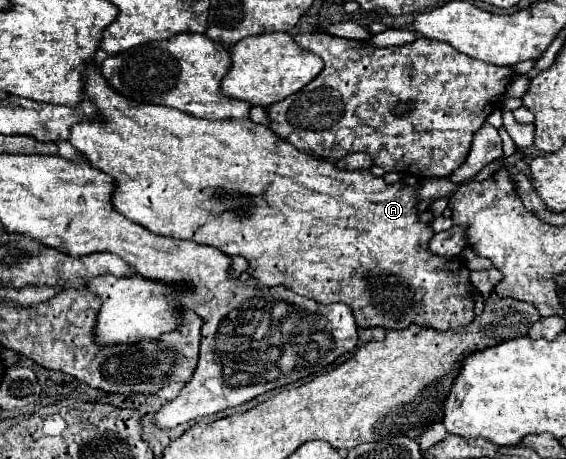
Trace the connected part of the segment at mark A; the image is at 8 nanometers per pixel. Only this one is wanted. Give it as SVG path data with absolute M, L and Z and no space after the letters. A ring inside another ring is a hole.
M90 64L90 68L86 68L86 88L84 90L86 90L86 96L98 106L102 122L98 122L98 120L96 122L80 122L80 124L72 126L70 144L84 158L88 158L88 162L94 168L98 168L114 178L116 190L114 190L112 204L128 220L142 224L144 228L148 228L150 232L154 232L158 236L170 236L170 238L178 238L178 240L194 240L196 244L214 246L228 256L244 256L250 262L248 274L252 278L256 278L262 286L268 286L268 288L286 286L292 292L306 296L306 298L312 298L320 304L334 304L334 302L348 304L354 310L358 326L362 326L362 328L380 326L384 330L394 330L394 328L404 330L410 324L418 324L418 326L426 326L426 328L442 332L442 330L466 326L474 318L472 292L476 288L470 284L470 270L466 270L464 260L436 256L428 250L428 242L432 240L432 236L436 232L432 228L428 228L428 224L418 220L418 198L414 198L418 184L408 186L402 180L396 184L386 184L384 178L372 176L370 170L366 170L366 172L340 170L332 162L318 160L310 154L302 154L298 148L290 146L290 142L284 142L282 138L278 138L268 126L256 124L252 120L216 120L216 122L212 122L212 120L202 120L202 118L190 116L190 114L180 112L176 108L138 104L138 102L128 100L120 94L114 94L110 84L100 74L100 68L96 68L92 64Z

